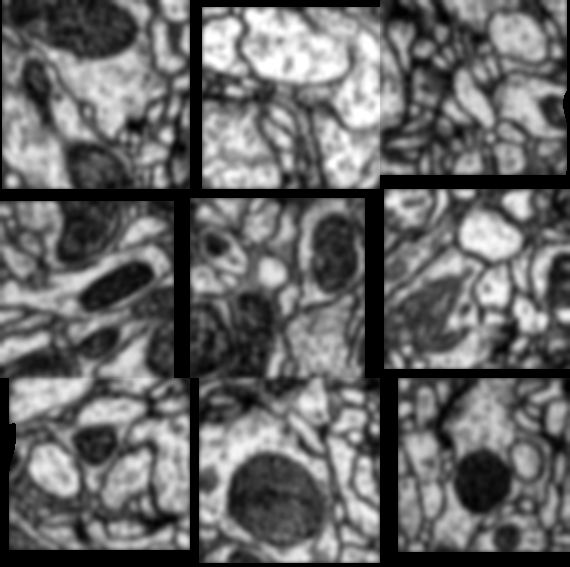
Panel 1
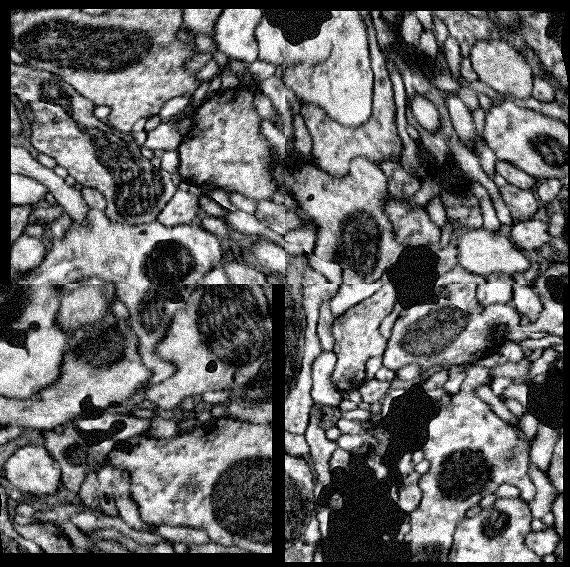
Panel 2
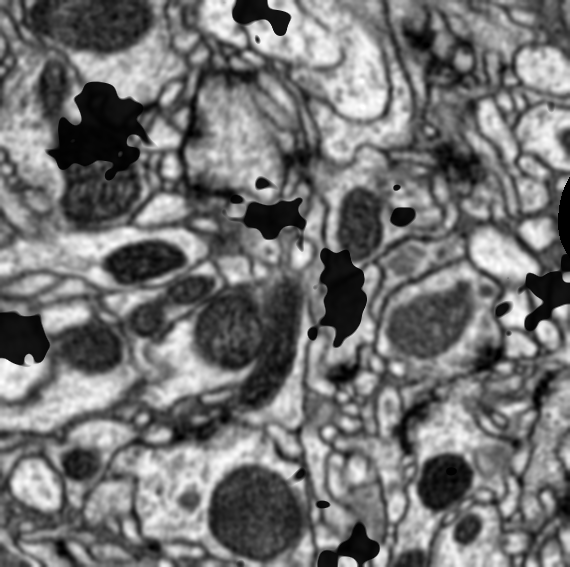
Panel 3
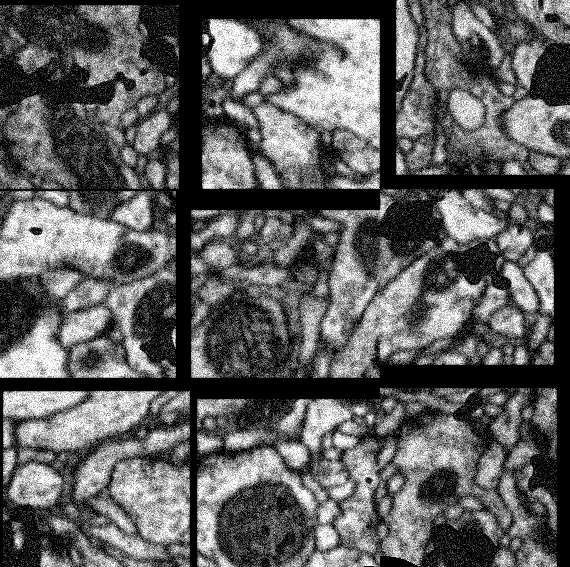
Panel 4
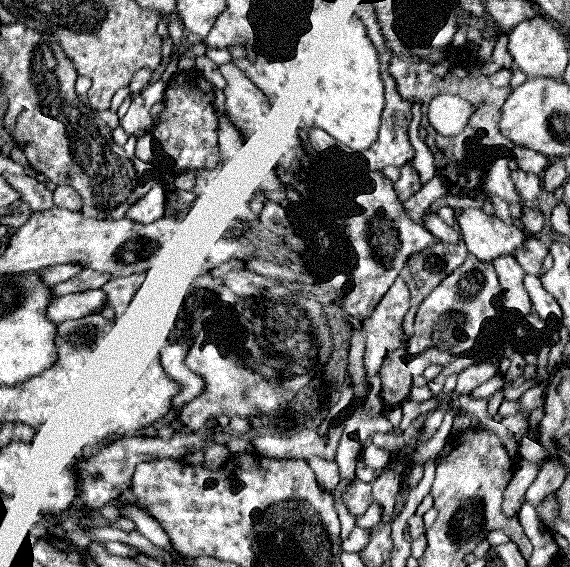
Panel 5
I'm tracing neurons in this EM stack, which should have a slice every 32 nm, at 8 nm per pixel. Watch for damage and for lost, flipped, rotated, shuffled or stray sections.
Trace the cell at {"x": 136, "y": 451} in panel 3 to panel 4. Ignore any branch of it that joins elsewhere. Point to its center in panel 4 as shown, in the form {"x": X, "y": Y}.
{"x": 245, "y": 509}

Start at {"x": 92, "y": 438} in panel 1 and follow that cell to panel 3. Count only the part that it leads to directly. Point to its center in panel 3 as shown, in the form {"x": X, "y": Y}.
{"x": 83, "y": 459}

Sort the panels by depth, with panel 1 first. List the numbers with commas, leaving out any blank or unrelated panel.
1, 3, 2, 5, 4

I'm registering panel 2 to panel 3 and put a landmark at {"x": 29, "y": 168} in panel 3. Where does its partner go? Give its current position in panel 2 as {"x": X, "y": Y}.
{"x": 80, "y": 171}

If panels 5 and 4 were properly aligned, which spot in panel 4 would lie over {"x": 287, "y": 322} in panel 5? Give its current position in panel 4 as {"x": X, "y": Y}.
{"x": 248, "y": 326}

